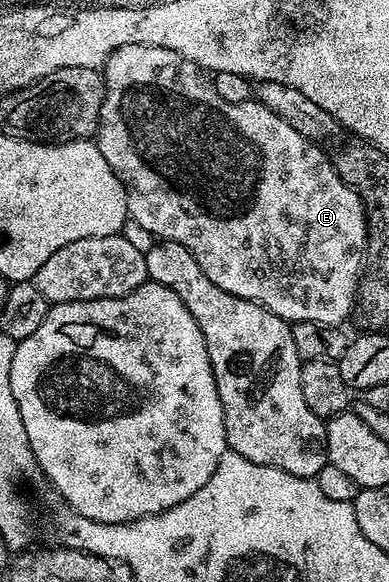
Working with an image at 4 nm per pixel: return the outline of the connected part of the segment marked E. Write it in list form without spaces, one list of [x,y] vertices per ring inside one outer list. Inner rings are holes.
[[[127,44],[111,52],[103,67],[105,80],[105,99],[101,105],[101,121],[97,123],[95,141],[103,160],[111,164],[115,176],[125,186],[129,197],[129,217],[132,221],[143,224],[154,239],[183,244],[195,256],[199,268],[223,292],[231,292],[243,300],[258,302],[263,308],[275,312],[284,322],[314,322],[324,326],[341,326],[344,318],[354,313],[357,300],[357,279],[361,277],[361,267],[365,256],[365,205],[361,197],[347,185],[333,166],[333,159],[324,154],[322,147],[310,142],[287,120],[279,120],[271,108],[262,102],[250,100],[243,104],[227,104],[219,92],[215,92],[212,81],[203,73],[201,67],[187,60],[179,52],[148,46],[147,44]]]

